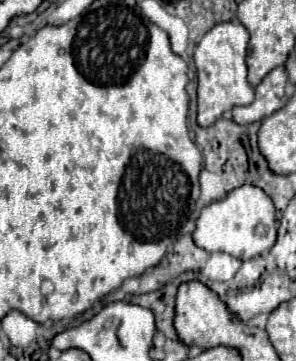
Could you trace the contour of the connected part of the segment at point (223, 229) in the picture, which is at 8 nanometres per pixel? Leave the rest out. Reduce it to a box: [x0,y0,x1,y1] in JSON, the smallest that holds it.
[194,184,276,260]

